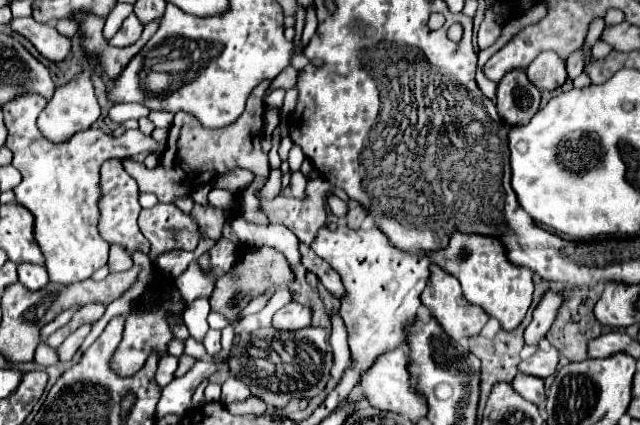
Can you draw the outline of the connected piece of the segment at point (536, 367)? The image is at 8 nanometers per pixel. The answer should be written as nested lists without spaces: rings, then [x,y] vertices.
[[[544,346],[544,348],[538,348],[528,360],[520,362],[518,370],[530,376],[540,376],[544,380],[550,374],[554,374],[556,364],[558,364],[558,350],[552,346]]]

